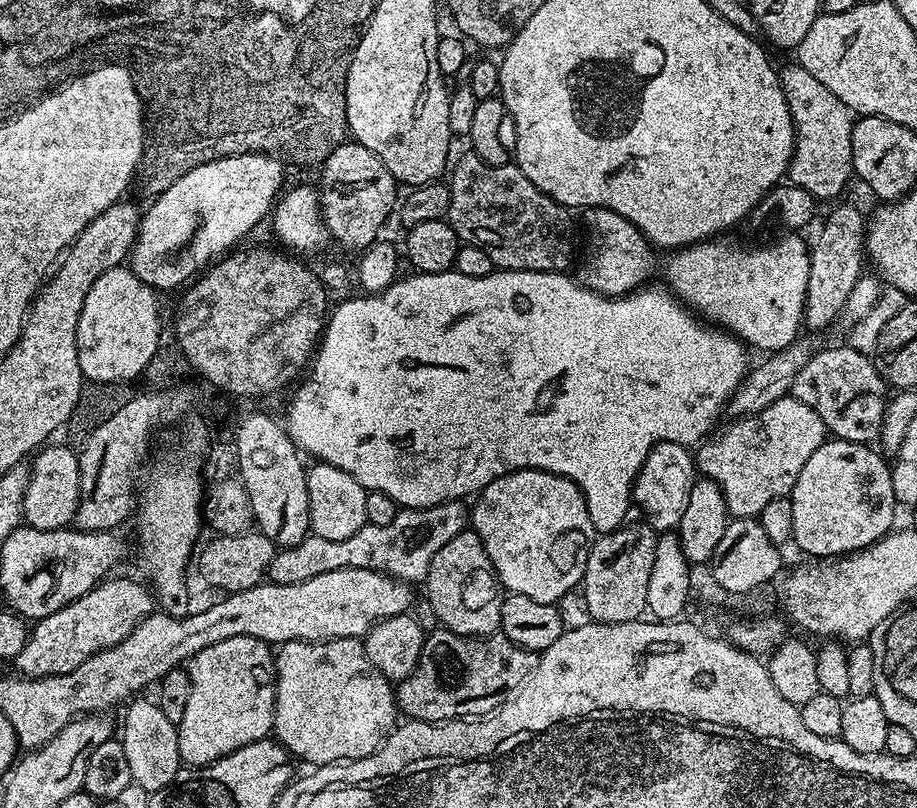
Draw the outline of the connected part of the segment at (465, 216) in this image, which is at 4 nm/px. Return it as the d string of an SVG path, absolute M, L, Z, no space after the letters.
M468 150L460 161L453 163L450 168L450 176L452 172L452 180L447 181L448 189L452 192L452 201L450 202L450 210L446 217L456 235L460 237L465 244L473 244L478 246L478 250L482 250L490 257L493 266L500 270L509 272L564 272L567 264L572 260L572 216L573 213L565 208L563 204L554 202L554 198L550 198L544 192L538 190L538 186L534 186L534 182L530 182L530 178L526 178L526 174L522 174L522 170L514 162L503 164L502 166L490 166L486 162L482 162L482 158L478 158L475 152Z

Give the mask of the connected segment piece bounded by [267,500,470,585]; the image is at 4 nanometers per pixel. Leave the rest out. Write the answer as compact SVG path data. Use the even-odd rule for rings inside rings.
M451 500L429 508L400 508L387 526L366 523L358 534L342 538L342 542L330 542L330 538L309 534L305 540L298 542L298 546L277 551L268 568L267 579L273 584L297 584L330 570L349 568L374 570L410 585L415 585L416 580L427 581L434 554L438 554L438 550L442 550L450 538L469 527L470 512L464 506L459 500Z

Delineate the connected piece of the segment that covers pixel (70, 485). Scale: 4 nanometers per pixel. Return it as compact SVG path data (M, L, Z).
M49 443L31 457L28 485L24 494L23 523L38 530L69 527L80 505L80 458L64 444Z

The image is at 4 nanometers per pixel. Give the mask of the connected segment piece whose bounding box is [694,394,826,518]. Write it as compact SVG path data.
M791 394L783 396L778 402L766 406L757 416L746 416L732 422L732 425L721 434L717 440L704 442L699 445L696 452L695 467L701 477L713 480L720 486L722 494L726 498L729 517L732 518L756 518L763 508L774 498L783 496L791 497L794 486L798 482L798 474L802 474L802 466L818 446L822 446L826 439L826 429L822 418L814 414L806 402L798 402Z

